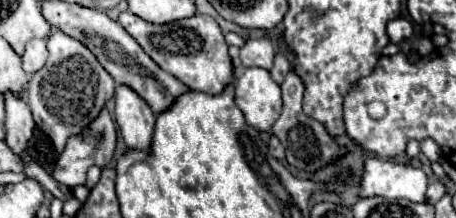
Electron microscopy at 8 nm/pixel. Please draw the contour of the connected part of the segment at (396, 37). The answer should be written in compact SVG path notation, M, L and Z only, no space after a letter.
M393 19L389 25L387 25L387 33L389 33L389 39L393 43L401 43L405 39L411 37L413 33L413 23L409 19Z

